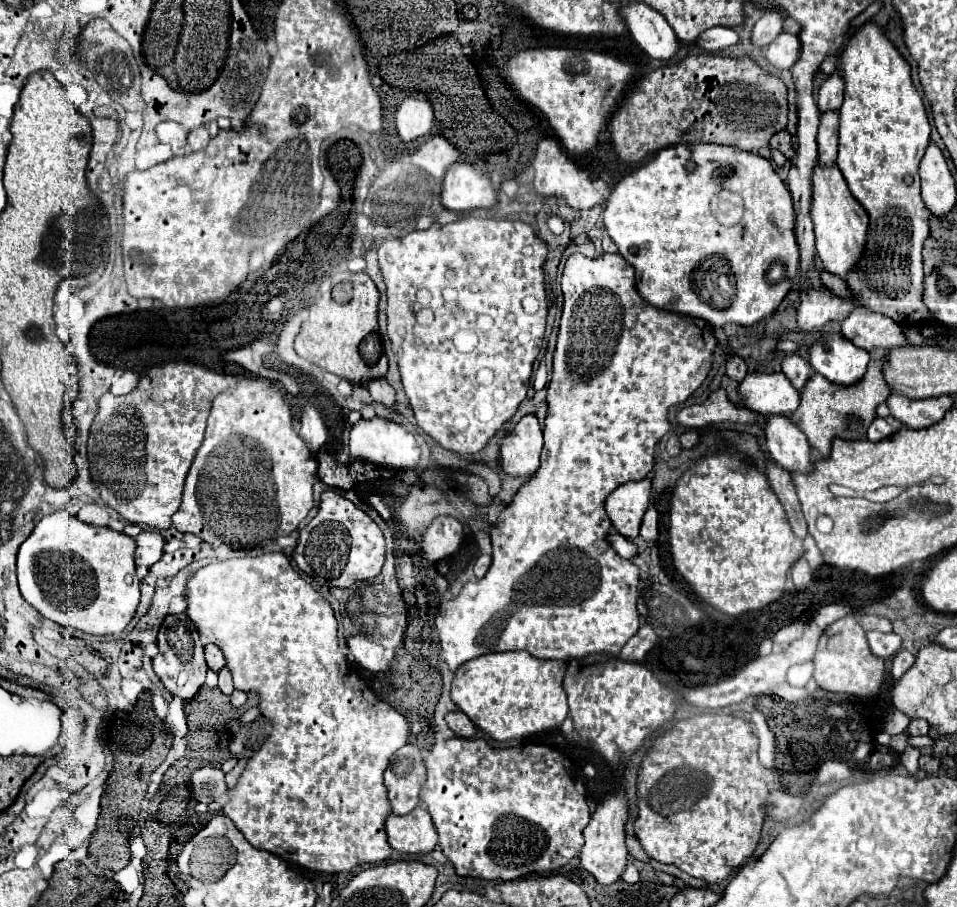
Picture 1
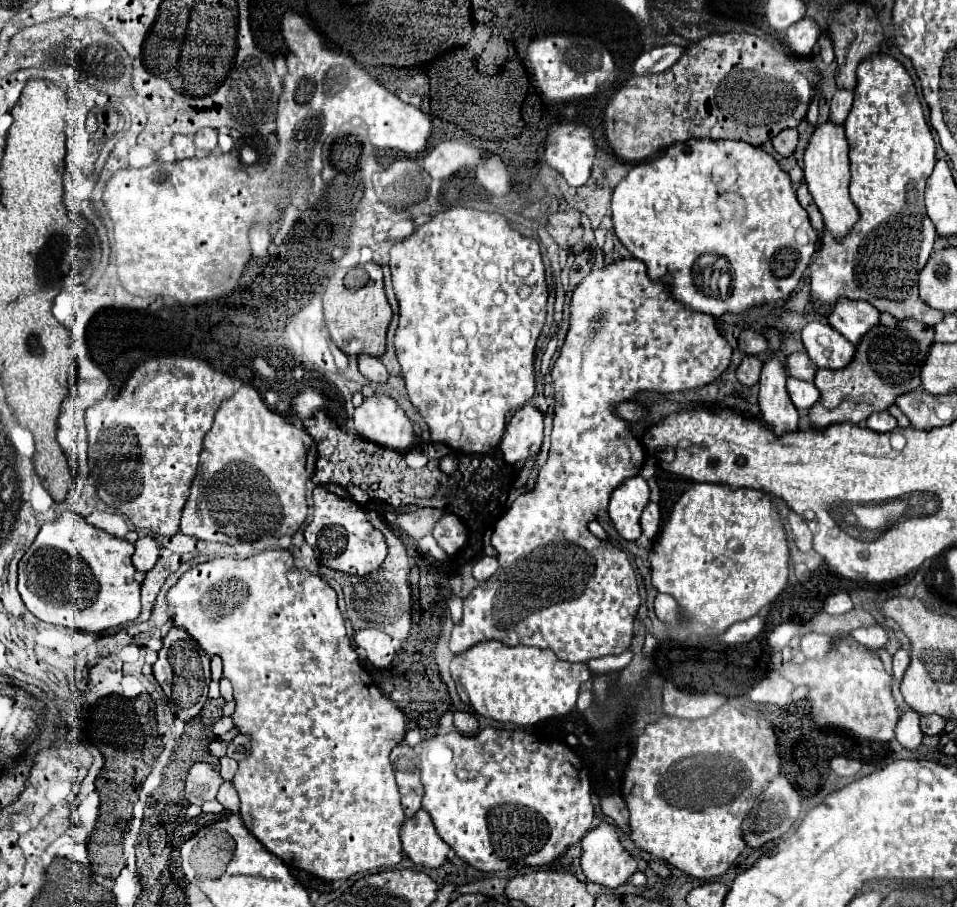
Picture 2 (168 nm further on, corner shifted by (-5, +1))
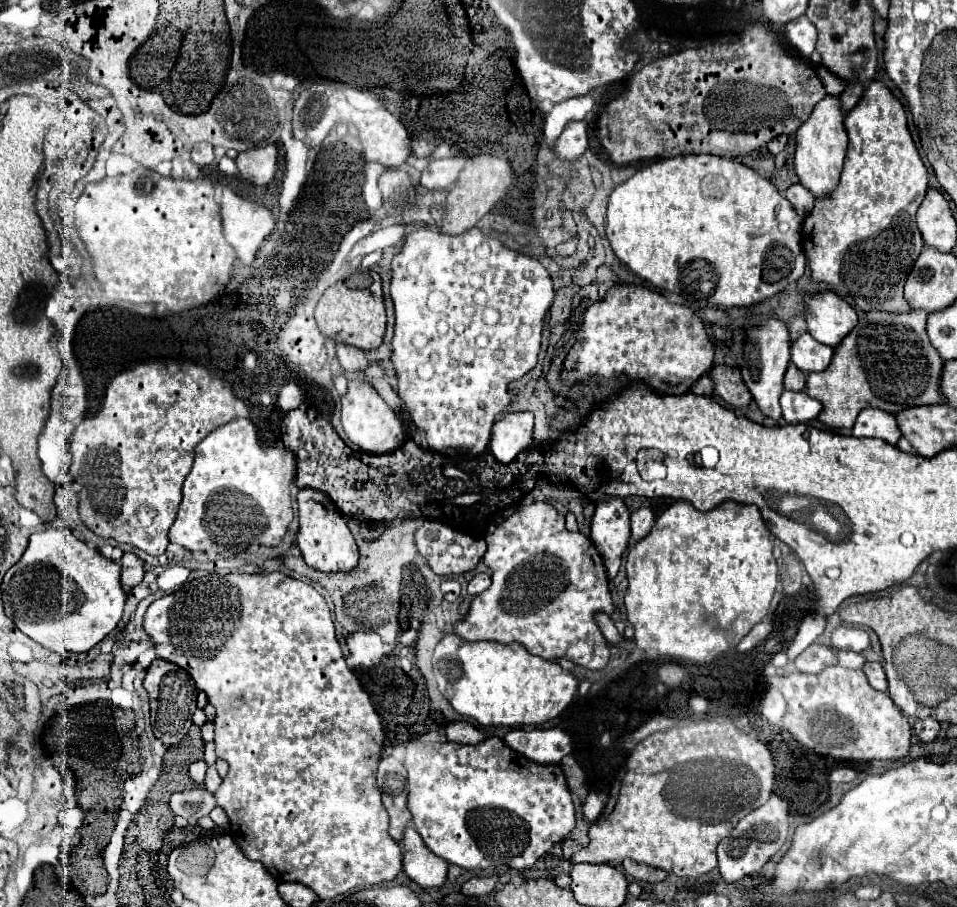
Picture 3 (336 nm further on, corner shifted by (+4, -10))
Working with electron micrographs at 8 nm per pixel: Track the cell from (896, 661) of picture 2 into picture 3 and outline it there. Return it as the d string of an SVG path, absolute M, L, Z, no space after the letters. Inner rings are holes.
M869 662L869 664L865 664L863 672L867 674L869 684L871 684L875 690L887 692L887 676L885 676L885 670L883 670L883 664L881 664L881 662Z

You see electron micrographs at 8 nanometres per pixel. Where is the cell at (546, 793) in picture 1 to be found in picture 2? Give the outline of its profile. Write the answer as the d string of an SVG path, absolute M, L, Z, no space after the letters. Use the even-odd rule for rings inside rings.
M486 727L474 735L462 735L458 731L446 733L446 735L436 735L428 741L422 741L422 753L420 753L420 775L424 783L424 799L422 799L422 809L428 811L432 817L432 823L438 831L438 835L456 851L460 859L470 863L472 867L480 871L504 871L514 867L516 863L528 865L528 867L540 867L552 863L562 851L566 851L570 845L580 841L592 827L594 819L594 807L592 807L592 783L588 777L586 767L580 763L580 759L562 743L556 743L552 739L538 737L534 733L526 733L524 729L496 729L496 727Z

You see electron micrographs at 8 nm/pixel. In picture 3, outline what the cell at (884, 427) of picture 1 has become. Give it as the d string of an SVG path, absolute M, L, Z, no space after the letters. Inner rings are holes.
M865 408L861 410L859 418L853 426L853 436L857 438L881 438L889 444L897 444L901 432L895 424L895 416L879 410L879 408Z

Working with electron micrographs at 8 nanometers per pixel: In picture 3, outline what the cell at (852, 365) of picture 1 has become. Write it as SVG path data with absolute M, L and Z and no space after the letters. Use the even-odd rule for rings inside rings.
M807 332L801 334L791 346L791 360L805 374L823 372L831 364L831 358L833 358L833 348L817 342Z

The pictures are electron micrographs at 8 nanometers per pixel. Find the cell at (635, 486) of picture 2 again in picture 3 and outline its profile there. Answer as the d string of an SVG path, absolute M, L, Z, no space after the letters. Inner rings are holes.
M601 498L591 520L591 540L603 556L609 578L615 578L621 556L629 544L629 510L621 498Z

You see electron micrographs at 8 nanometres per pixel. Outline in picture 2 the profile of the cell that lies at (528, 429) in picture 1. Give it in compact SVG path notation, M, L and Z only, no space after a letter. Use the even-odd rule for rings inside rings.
M532 405L520 407L510 419L500 441L504 461L508 465L514 465L518 461L524 461L536 455L540 451L542 437L544 437L542 413Z

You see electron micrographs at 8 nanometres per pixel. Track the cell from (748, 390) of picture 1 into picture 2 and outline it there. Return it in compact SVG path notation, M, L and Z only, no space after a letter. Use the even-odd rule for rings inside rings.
M788 377L788 393L796 409L810 409L820 399L820 391L812 381L800 381L794 377Z

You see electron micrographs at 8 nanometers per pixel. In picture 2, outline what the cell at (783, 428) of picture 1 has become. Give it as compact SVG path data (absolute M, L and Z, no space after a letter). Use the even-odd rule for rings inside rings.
M768 359L760 371L760 409L762 419L770 425L776 435L798 429L798 411L786 391L788 373L778 359Z

